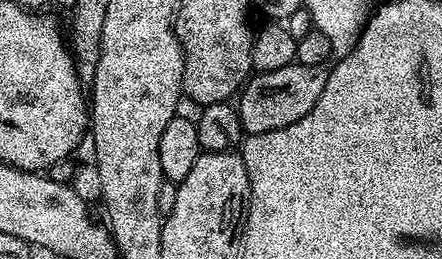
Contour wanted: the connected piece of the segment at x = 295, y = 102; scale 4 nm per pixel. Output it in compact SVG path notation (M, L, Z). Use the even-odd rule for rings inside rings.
M290 63L285 69L260 71L252 74L238 92L239 120L247 135L260 135L270 131L284 131L293 121L301 121L321 97L325 89L328 68L324 65Z

